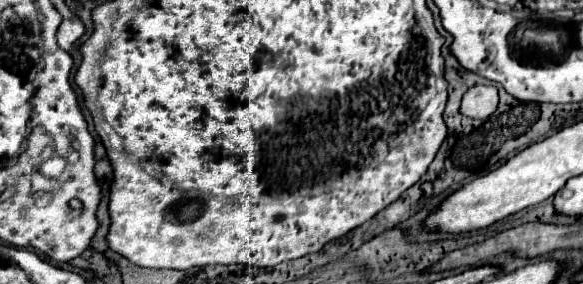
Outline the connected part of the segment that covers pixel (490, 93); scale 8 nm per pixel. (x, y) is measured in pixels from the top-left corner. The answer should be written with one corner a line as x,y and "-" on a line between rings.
471,86
461,100
461,114
469,118
489,118
499,104
499,92
495,86

